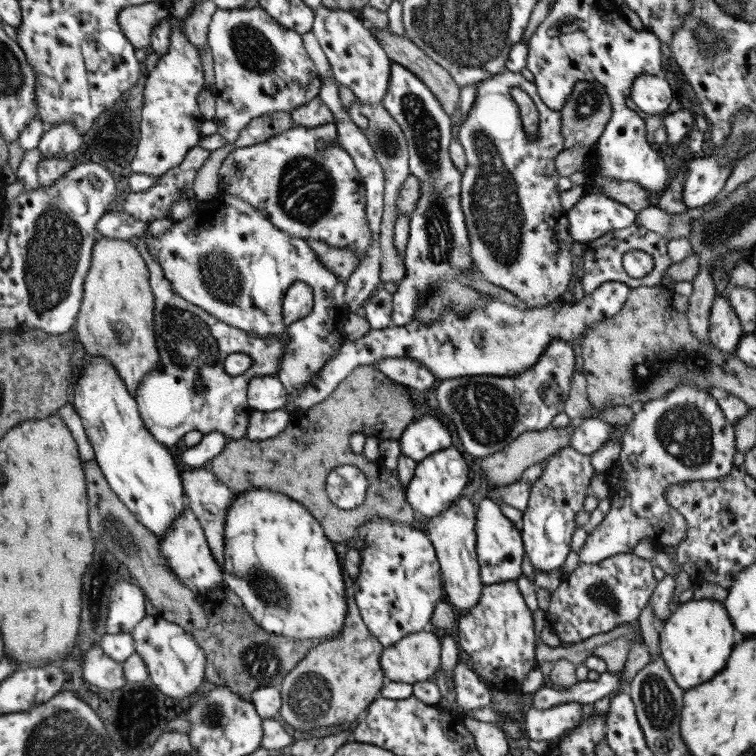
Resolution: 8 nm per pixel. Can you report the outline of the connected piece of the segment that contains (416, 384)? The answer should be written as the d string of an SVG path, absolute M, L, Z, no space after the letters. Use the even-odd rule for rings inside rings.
M385 358L373 365L393 382L418 390L434 388L439 381L426 366L411 358Z

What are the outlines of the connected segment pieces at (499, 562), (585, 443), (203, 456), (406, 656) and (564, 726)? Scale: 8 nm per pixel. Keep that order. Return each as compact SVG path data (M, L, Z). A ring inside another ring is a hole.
M487 498L478 504L476 510L476 547L480 576L485 585L497 582L516 581L522 574L524 555L521 532L516 528L492 499Z
M589 417L580 422L573 430L569 445L582 454L594 454L613 436L613 432L615 432L613 424Z
M209 432L202 437L197 445L186 449L179 460L192 468L205 468L213 458L216 458L225 449L229 439L222 432Z
M431 629L410 634L385 648L380 666L394 682L414 684L427 681L441 663L441 641Z
M565 702L548 710L528 708L525 734L529 740L558 740L565 732L575 728L582 720L582 705L578 702Z

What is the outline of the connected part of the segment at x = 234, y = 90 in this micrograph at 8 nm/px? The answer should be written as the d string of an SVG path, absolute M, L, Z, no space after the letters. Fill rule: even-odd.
M262 7L251 10L217 9L208 30L208 46L213 56L214 84L211 92L215 96L216 114L212 119L217 133L232 144L240 131L253 119L278 111L292 112L299 106L319 96L321 80L316 66L304 49L302 35L278 24Z

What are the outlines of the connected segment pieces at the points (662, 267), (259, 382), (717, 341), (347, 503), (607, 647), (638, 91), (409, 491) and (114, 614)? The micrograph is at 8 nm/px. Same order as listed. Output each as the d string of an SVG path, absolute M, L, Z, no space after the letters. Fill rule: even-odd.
M637 222L632 223L628 228L618 229L604 233L600 238L590 241L585 246L584 274L582 274L582 294L592 294L594 290L606 282L617 281L626 284L631 290L638 286L656 286L661 284L661 279L673 262L670 260L667 251L667 241L657 232L640 226ZM630 250L644 250L654 259L654 266L644 278L632 278L626 274L623 267L623 256Z
M255 376L247 386L247 403L255 411L272 412L287 402L284 385L275 376Z
M720 293L713 302L709 316L709 340L721 351L734 353L744 334L738 315L727 296Z
M337 466L329 472L325 488L332 504L342 510L352 510L364 503L368 479L356 466Z
M538 608L533 613L534 618L534 629L536 634L536 646L534 647L534 655L537 660L538 666L540 666L543 662L556 662L559 658L565 658L569 660L572 664L580 665L592 655L599 656L603 658L604 664L606 665L606 669L608 672L612 674L616 674L617 672L621 672L624 668L624 664L626 664L626 658L628 658L628 652L630 652L630 648L633 646L633 640L642 636L640 622L636 620L634 622L626 622L620 626L616 626L614 630L608 633L595 635L594 637L587 638L584 641L580 641L577 643L573 643L569 647L550 647L542 642L540 636L544 627L549 625L549 620L546 617L546 611L541 608Z
M640 75L632 83L631 98L647 114L660 114L672 102L672 86L664 75Z
M451 446L423 458L417 462L414 472L410 484L406 486L405 496L411 508L423 516L434 518L442 514L464 495L463 490L468 481L468 465L456 447Z
M120 578L109 596L106 633L131 634L145 616L144 606L146 602L142 588Z

